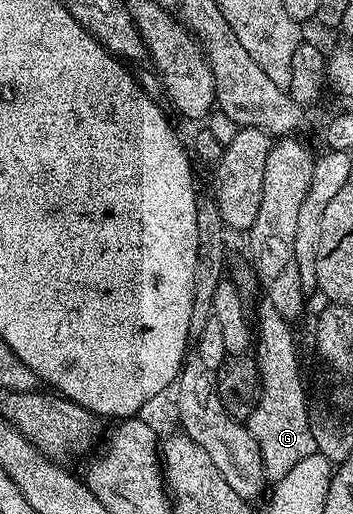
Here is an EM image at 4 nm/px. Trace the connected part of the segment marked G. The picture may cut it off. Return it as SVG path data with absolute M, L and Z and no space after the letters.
M261 299L260 320L254 324L254 359L260 371L260 401L246 422L258 442L264 474L269 481L286 477L298 462L316 452L314 434L308 417L309 397L304 396L304 380L300 377L300 360L296 357L293 325L267 300Z

